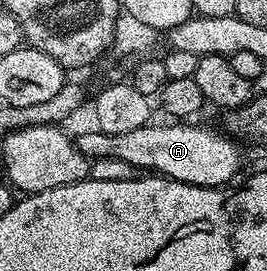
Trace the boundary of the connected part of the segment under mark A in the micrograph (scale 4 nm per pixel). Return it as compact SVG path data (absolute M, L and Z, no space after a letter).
M148 124L133 128L133 132L120 134L101 134L98 129L90 128L83 135L78 135L77 145L89 160L100 157L120 158L135 166L136 171L154 172L178 182L188 182L190 186L223 188L238 172L240 143L234 137L226 133L218 134L207 126L195 126L199 124L155 125Z

